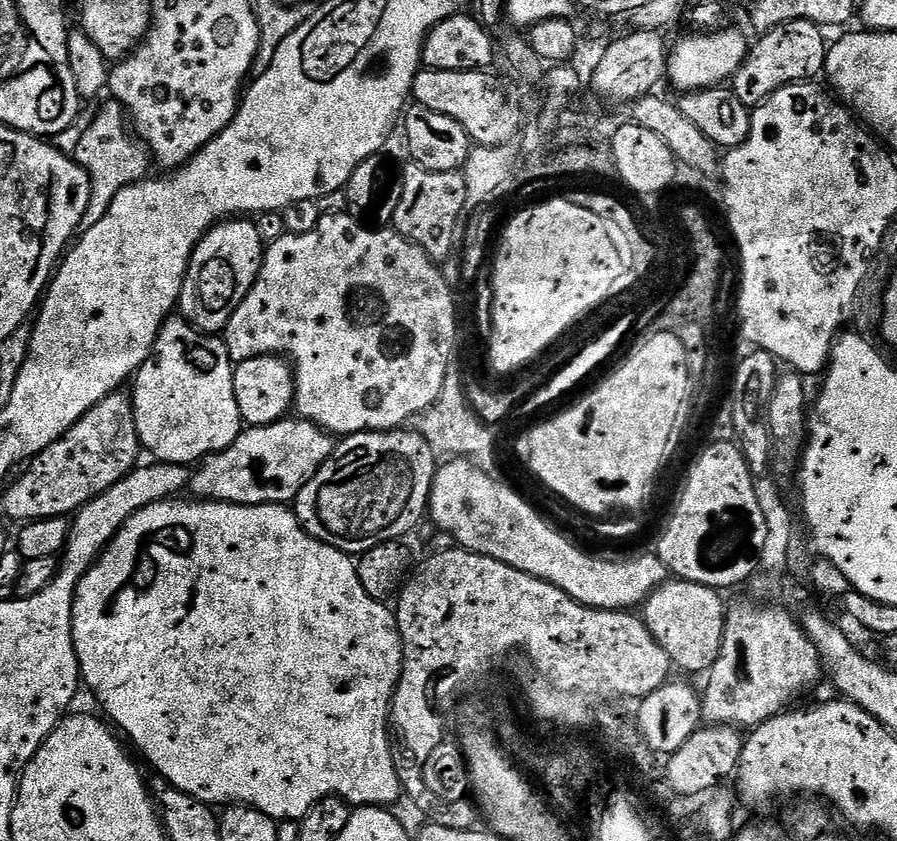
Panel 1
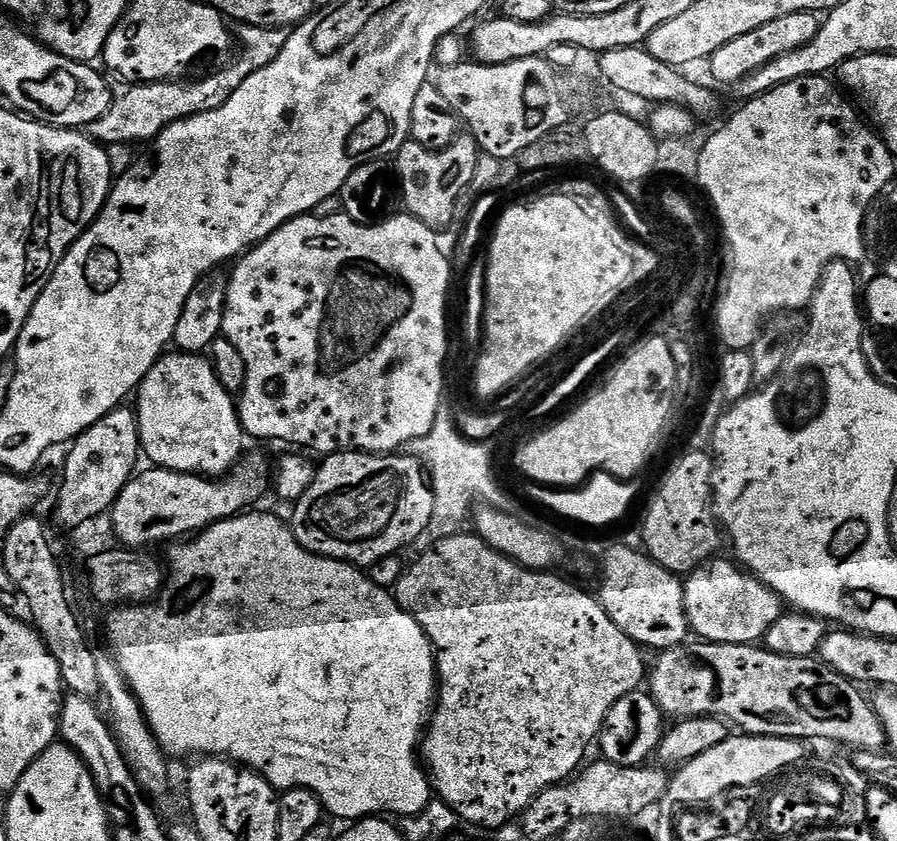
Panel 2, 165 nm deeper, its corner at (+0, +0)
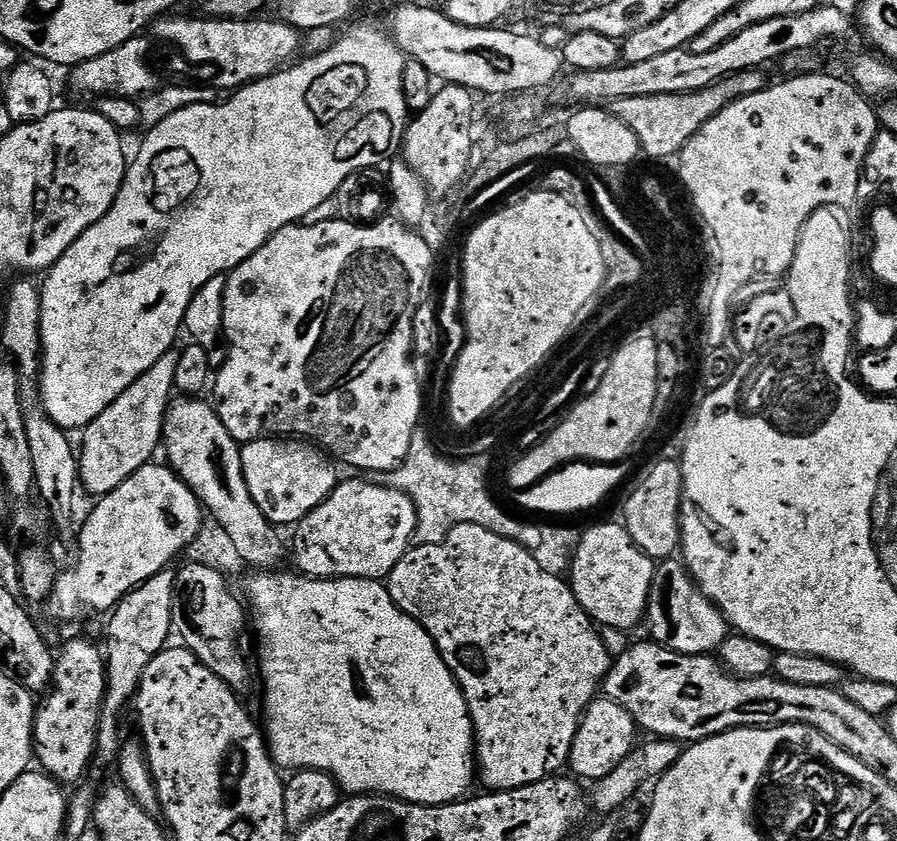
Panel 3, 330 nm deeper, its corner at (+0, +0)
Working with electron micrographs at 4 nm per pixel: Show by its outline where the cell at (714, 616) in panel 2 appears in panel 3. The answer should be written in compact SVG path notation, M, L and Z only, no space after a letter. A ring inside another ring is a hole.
M669 558L656 564L652 589L648 595L646 628L655 643L671 652L687 656L706 656L715 653L730 634L730 625L716 604L705 594L687 567L679 559Z

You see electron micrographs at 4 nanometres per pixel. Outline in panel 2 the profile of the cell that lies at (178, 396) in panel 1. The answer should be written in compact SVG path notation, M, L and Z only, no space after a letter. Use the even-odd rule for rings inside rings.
M172 350L161 356L150 374L146 374L140 383L135 400L140 446L143 455L149 456L155 467L169 468L171 472L194 472L197 476L220 478L231 473L241 459L245 451L244 440L246 441L244 427L240 424L241 413L236 412L236 404L232 401L235 400L233 393L227 392L222 382L218 382L218 374L207 355Z

